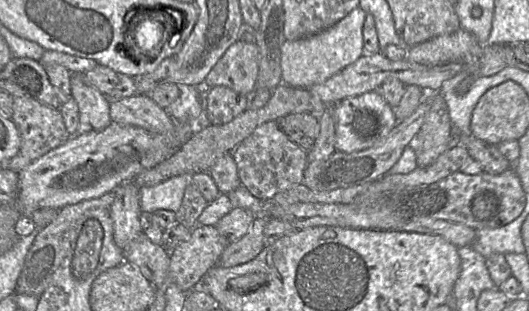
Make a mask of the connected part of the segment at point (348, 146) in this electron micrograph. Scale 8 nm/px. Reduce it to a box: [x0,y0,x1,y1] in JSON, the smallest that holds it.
[333,90,397,153]

